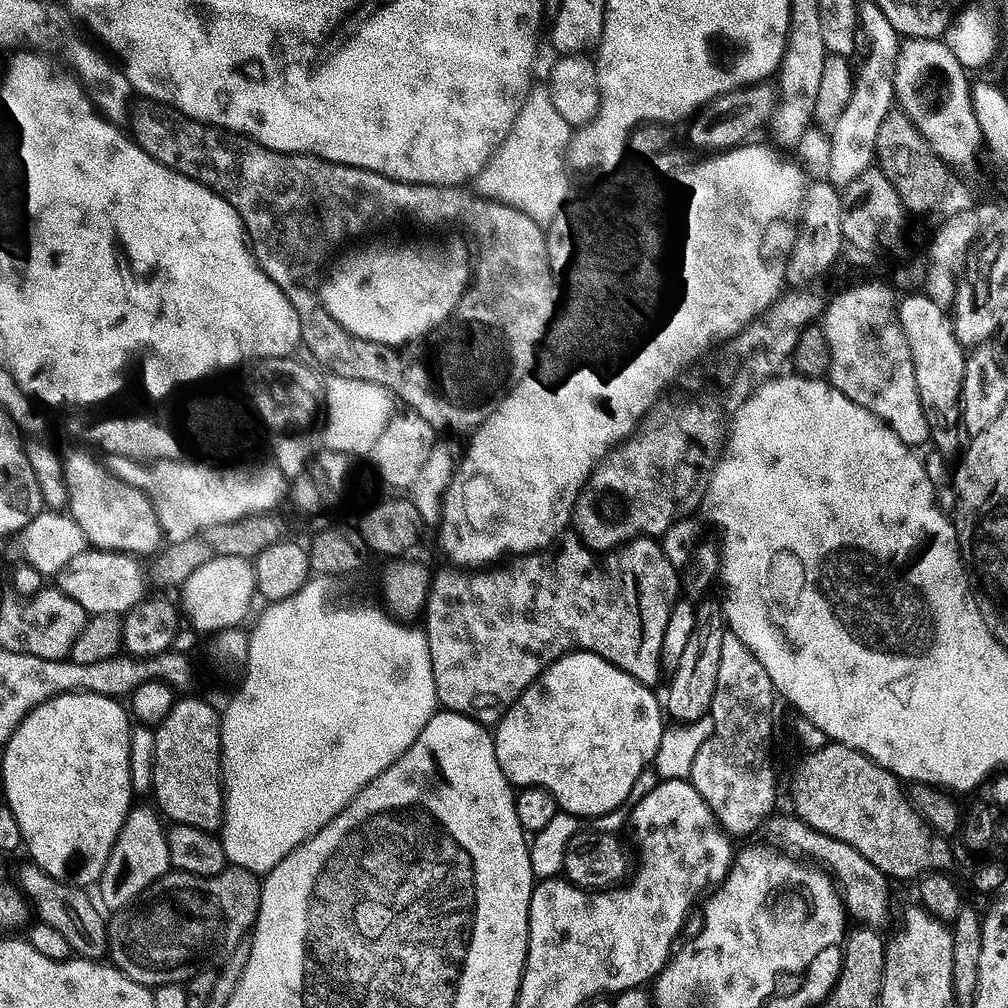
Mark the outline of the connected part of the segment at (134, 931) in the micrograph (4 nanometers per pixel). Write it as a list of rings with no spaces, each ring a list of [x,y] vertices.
[[[229,866],[224,869],[222,874],[218,874],[214,878],[202,878],[201,876],[195,876],[189,872],[178,872],[171,871],[168,875],[163,876],[158,883],[154,886],[147,888],[136,901],[135,905],[131,908],[125,908],[123,912],[119,913],[115,917],[116,921],[111,921],[110,924],[110,952],[112,950],[112,958],[110,958],[111,963],[115,965],[116,968],[124,970],[126,969],[127,975],[132,978],[136,983],[145,984],[149,983],[148,972],[140,964],[132,964],[127,968],[128,964],[128,948],[132,948],[136,944],[136,940],[140,944],[144,944],[144,954],[150,960],[204,960],[200,962],[211,962],[213,965],[220,966],[223,965],[225,960],[230,959],[234,954],[234,950],[238,950],[240,944],[245,943],[246,936],[244,936],[244,927],[255,925],[256,918],[258,915],[258,905],[260,903],[260,889],[261,885],[258,883],[257,873],[245,872],[243,868],[237,868],[235,866]]]

